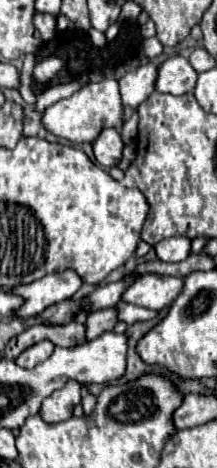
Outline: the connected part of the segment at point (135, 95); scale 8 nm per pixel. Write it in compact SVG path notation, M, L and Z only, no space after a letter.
M148 62L138 70L128 72L120 80L120 94L122 94L124 106L136 108L138 104L142 104L154 92L156 78L158 78L158 64L154 62Z

